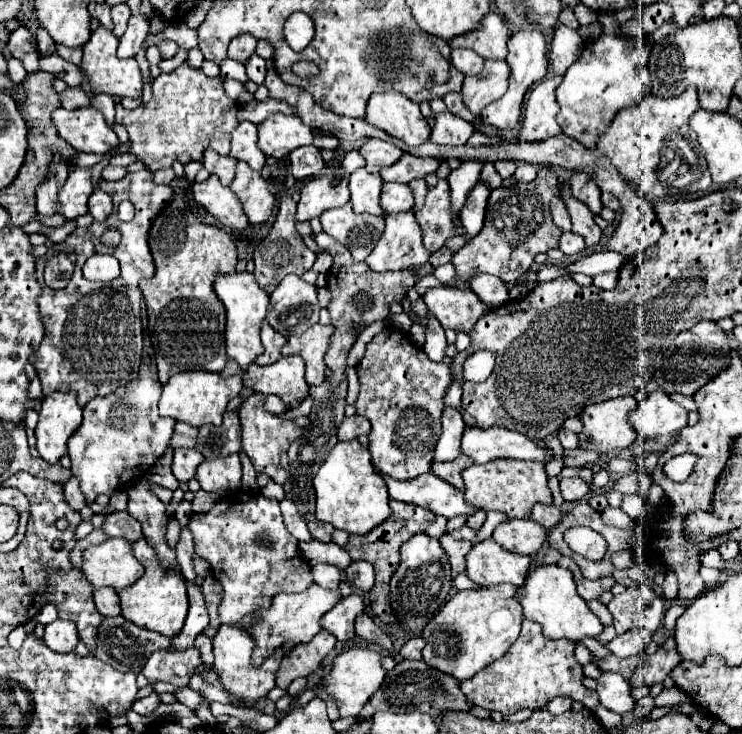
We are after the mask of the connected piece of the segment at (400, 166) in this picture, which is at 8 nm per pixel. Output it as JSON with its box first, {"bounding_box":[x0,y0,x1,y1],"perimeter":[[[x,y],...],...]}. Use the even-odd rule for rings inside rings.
{"bounding_box":[380,153,444,185],"perimeter":[[[404,153],[394,167],[386,167],[386,171],[380,171],[384,181],[396,181],[408,185],[414,179],[422,179],[430,173],[436,173],[444,159],[442,157],[414,157],[410,153]]]}

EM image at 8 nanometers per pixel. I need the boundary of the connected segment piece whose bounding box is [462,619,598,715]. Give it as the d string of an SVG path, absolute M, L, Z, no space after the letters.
M524 619L520 637L508 649L508 653L478 671L470 681L462 683L462 693L474 703L488 711L512 715L520 709L544 709L548 701L558 695L580 701L586 709L594 711L598 705L598 693L582 685L582 665L574 657L576 643L570 639L546 639L538 623Z

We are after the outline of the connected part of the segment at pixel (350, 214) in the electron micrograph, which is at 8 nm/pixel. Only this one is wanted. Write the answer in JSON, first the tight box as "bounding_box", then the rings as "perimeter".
{"bounding_box":[320,201,384,261],"perimeter":[[[350,201],[342,207],[324,211],[320,223],[322,231],[340,241],[356,261],[364,261],[366,255],[370,255],[384,231],[384,217],[368,213],[356,215]]]}

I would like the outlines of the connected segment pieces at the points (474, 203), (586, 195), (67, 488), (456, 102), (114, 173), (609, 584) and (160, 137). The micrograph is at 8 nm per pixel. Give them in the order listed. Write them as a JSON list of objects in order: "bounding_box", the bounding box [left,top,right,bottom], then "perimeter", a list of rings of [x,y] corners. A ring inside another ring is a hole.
[{"bounding_box":[460,181,490,237],"perimeter":[[[478,181],[474,185],[474,189],[468,193],[468,199],[460,211],[460,221],[466,229],[466,237],[474,237],[480,229],[482,229],[482,223],[484,223],[484,211],[486,211],[486,203],[488,203],[488,197],[490,197],[490,185]]]},{"bounding_box":[570,173,602,215],"perimeter":[[[574,173],[570,177],[570,191],[572,191],[572,197],[576,197],[578,201],[582,201],[594,215],[598,215],[602,211],[600,189],[594,183],[594,179],[590,179],[590,175],[586,175],[586,173]]]},{"bounding_box":[64,477,86,509],"perimeter":[[[72,477],[66,485],[64,485],[64,495],[66,495],[66,501],[70,503],[70,507],[74,509],[82,509],[86,505],[86,499],[80,491],[80,479],[78,477]]]},{"bounding_box":[444,93,474,121],"perimeter":[[[448,93],[444,97],[444,103],[448,105],[448,111],[454,113],[456,117],[462,117],[464,121],[474,121],[474,115],[470,115],[470,111],[466,111],[466,105],[462,103],[462,95],[460,93]]]},{"bounding_box":[102,165,126,181],"perimeter":[[[108,165],[104,171],[102,171],[102,179],[104,181],[118,181],[126,175],[126,167],[114,167],[114,165]]]},{"bounding_box":[558,559,616,601],"perimeter":[[[560,559],[558,565],[572,571],[572,575],[574,575],[574,579],[576,579],[576,585],[578,585],[578,595],[580,595],[584,601],[598,599],[604,591],[610,591],[610,589],[614,587],[614,583],[616,583],[614,577],[602,577],[602,579],[596,579],[596,581],[588,581],[588,579],[580,573],[578,565],[576,565],[572,559]]]},{"bounding_box":[116,63,238,171],"perimeter":[[[182,63],[174,73],[162,73],[152,81],[152,99],[138,109],[124,109],[120,99],[116,101],[116,123],[120,123],[130,137],[130,153],[136,155],[148,171],[170,167],[172,161],[186,165],[188,161],[200,161],[202,151],[212,147],[220,155],[230,153],[230,133],[238,125],[234,103],[222,87],[220,77],[206,77],[202,71]]]}]

